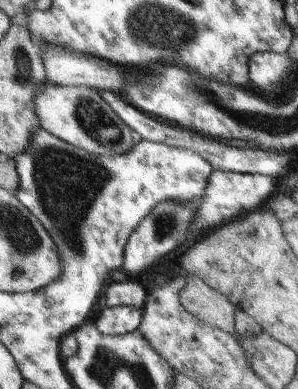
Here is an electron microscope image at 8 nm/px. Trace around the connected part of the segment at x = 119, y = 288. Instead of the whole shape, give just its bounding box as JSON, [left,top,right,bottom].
[104,277,146,310]

